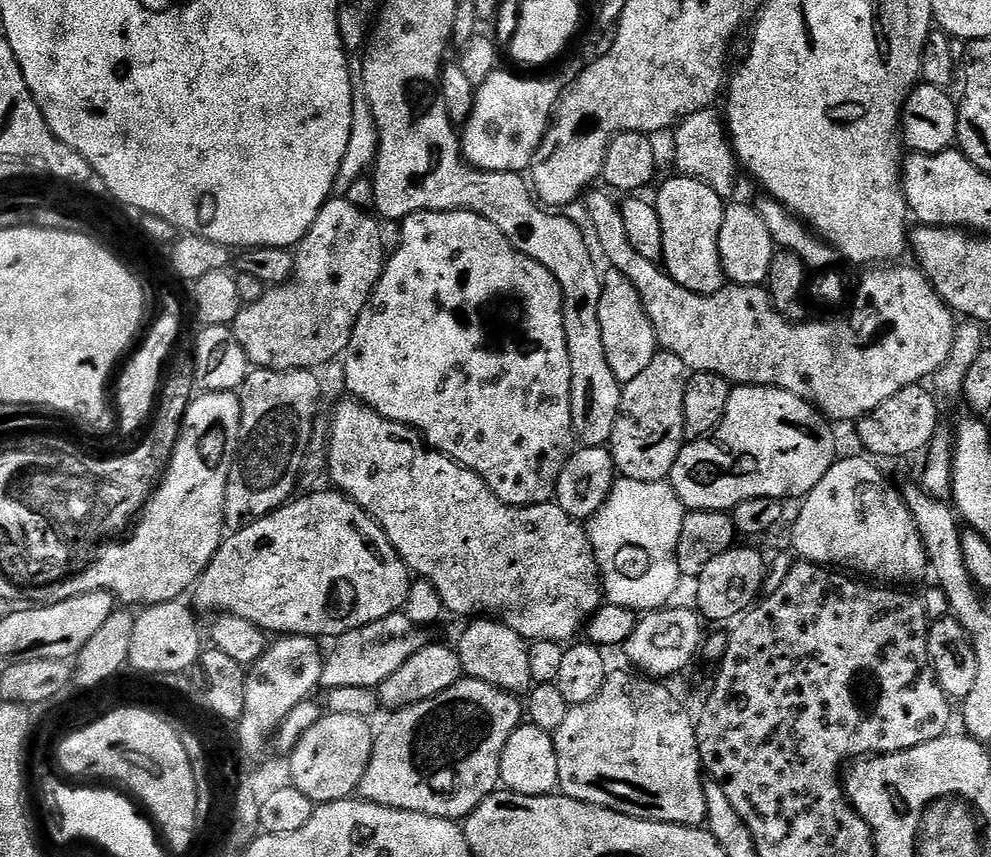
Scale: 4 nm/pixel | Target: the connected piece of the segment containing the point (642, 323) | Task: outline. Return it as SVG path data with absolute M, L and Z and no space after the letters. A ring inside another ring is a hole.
M608 270L603 273L602 302L598 302L598 323L602 326L602 346L606 346L606 362L610 364L610 370L614 370L614 378L618 378L621 385L628 384L646 366L650 366L650 358L654 358L658 351L654 326L650 326L650 318L638 298L638 290L634 290L634 282L626 278L618 271Z

